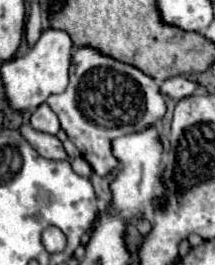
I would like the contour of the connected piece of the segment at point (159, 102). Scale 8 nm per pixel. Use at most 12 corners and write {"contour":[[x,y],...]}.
{"contour":[[76,47],[46,103],[98,175],[114,137],[158,125],[166,99],[132,65]]}

